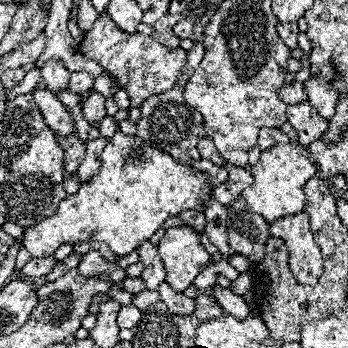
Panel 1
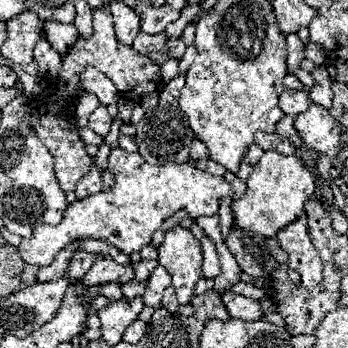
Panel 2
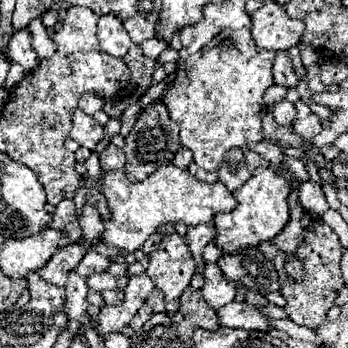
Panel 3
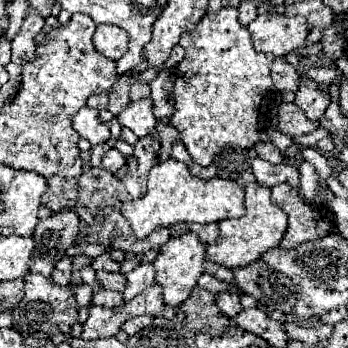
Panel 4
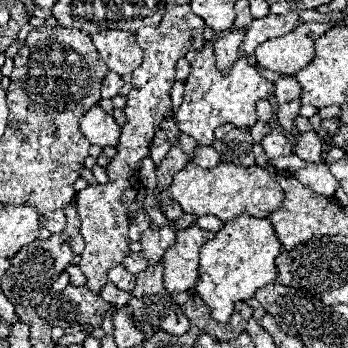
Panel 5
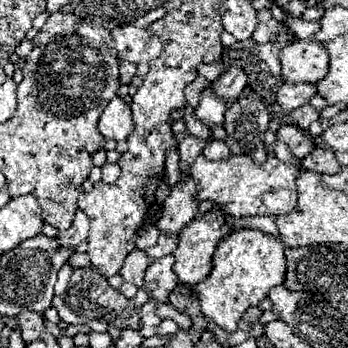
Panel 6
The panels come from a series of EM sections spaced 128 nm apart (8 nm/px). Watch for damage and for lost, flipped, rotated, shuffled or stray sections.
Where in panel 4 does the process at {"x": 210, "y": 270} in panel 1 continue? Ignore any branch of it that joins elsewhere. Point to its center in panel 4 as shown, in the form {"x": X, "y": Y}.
{"x": 208, "y": 233}

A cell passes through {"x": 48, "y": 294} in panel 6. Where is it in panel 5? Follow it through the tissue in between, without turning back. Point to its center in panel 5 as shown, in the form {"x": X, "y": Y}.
{"x": 37, "y": 267}

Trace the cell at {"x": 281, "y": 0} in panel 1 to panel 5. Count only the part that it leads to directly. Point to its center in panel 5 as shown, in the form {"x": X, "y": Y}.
{"x": 288, "y": 55}

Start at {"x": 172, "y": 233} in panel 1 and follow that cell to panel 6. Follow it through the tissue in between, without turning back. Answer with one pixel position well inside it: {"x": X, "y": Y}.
{"x": 193, "y": 259}

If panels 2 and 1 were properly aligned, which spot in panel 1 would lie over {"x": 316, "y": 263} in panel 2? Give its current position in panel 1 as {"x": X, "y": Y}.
{"x": 318, "y": 262}

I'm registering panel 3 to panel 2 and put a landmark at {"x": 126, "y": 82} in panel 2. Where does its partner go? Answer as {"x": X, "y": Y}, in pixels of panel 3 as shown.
{"x": 111, "y": 91}

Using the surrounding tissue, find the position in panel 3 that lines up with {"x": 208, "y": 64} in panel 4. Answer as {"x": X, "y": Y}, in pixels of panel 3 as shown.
{"x": 208, "y": 63}

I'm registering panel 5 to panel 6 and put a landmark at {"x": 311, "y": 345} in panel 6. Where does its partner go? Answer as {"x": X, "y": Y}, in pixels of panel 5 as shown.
{"x": 309, "y": 343}

